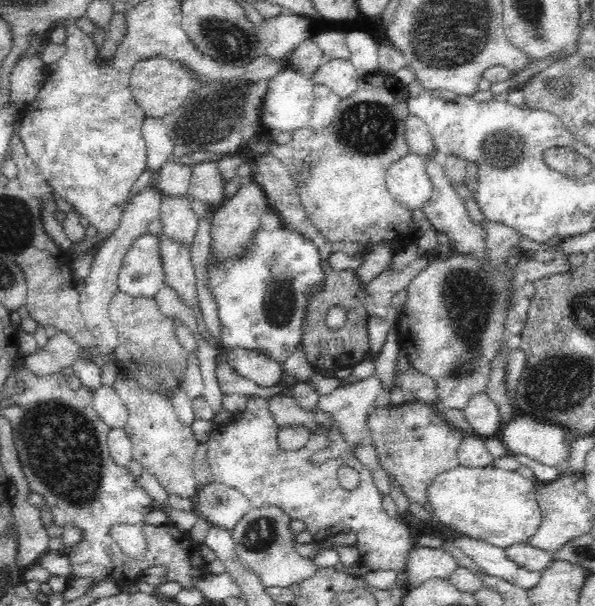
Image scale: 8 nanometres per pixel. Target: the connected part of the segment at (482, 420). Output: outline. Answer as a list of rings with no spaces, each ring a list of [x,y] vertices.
[[[486,392],[474,396],[468,402],[468,406],[464,408],[464,414],[466,414],[470,426],[476,430],[474,434],[480,438],[492,436],[502,424],[498,406],[494,404],[494,400],[490,400],[490,396],[486,396]]]

